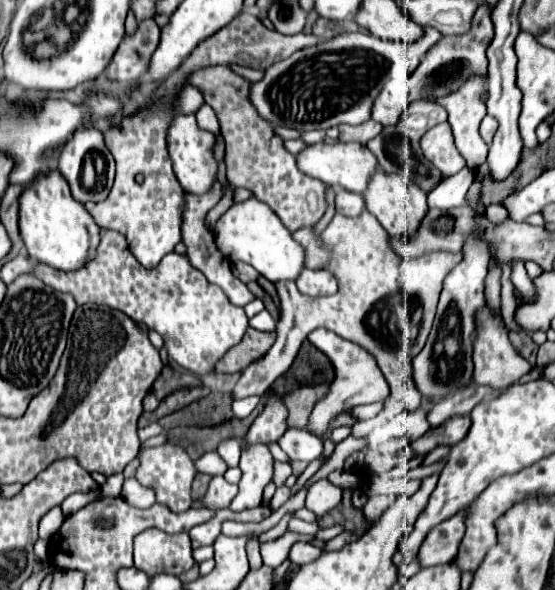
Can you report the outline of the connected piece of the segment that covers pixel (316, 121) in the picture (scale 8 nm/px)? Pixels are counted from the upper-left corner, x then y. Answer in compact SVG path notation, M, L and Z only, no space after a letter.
M422 27L424 33L418 41L384 41L366 33L338 33L334 39L324 39L322 45L298 49L298 53L270 65L264 77L250 83L250 103L258 109L260 117L272 125L282 125L298 131L330 129L342 123L358 125L370 119L370 109L378 97L388 71L394 65L406 65L412 73L426 51L440 39L440 33Z

